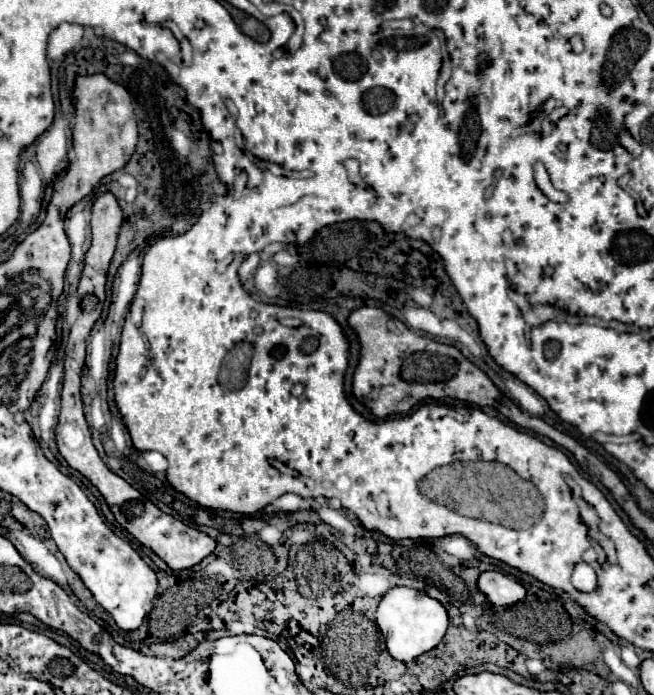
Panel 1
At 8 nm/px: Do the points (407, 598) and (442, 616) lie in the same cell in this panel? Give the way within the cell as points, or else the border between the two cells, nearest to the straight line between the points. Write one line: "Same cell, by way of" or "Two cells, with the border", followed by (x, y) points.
Same cell, by way of (424, 606)

